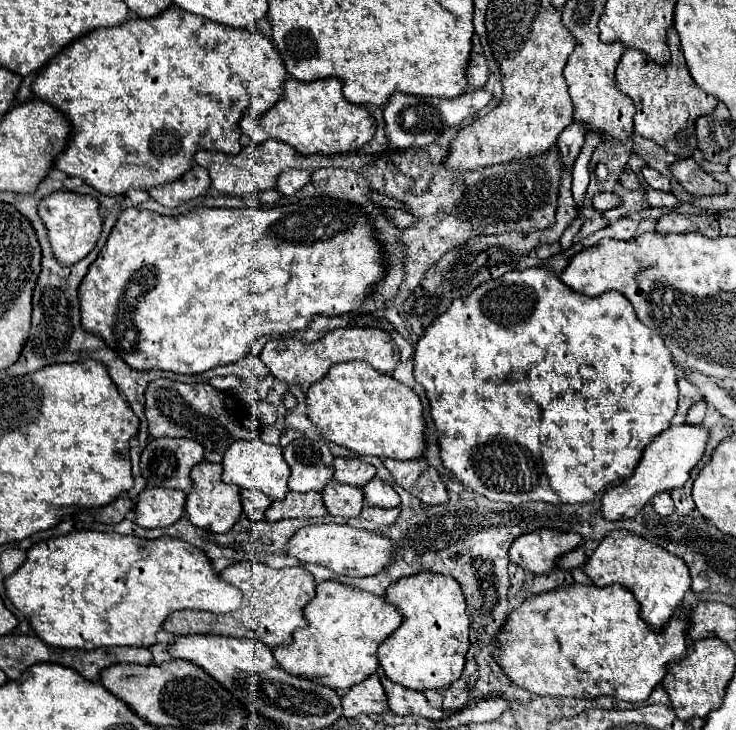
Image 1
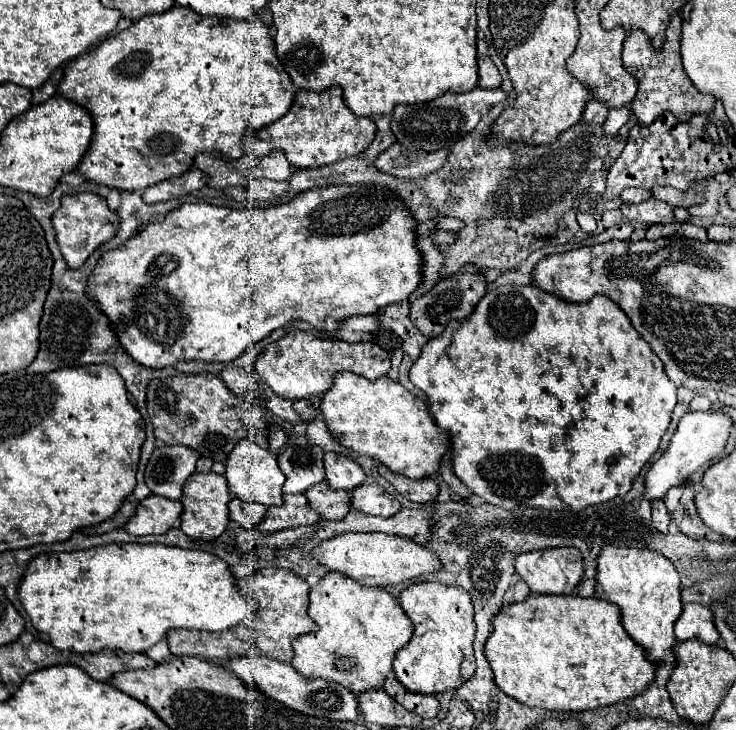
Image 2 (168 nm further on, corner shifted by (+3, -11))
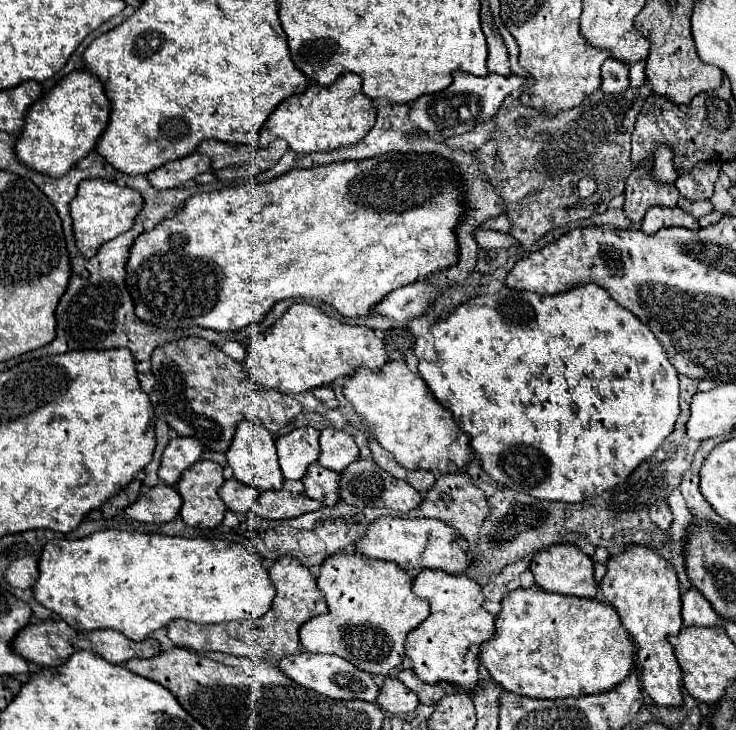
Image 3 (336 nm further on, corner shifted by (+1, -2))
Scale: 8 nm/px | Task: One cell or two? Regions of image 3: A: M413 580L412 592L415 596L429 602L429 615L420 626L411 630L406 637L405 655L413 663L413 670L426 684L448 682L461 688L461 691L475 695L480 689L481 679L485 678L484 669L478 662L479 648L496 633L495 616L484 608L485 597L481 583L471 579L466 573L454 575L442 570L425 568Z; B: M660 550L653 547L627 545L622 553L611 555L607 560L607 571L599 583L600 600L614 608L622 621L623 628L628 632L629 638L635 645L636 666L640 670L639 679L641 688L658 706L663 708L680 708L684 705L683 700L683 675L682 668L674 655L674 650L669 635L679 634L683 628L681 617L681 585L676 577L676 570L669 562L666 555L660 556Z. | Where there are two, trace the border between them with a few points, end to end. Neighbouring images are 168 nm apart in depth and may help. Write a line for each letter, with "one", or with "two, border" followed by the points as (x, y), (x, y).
A: one
B: one

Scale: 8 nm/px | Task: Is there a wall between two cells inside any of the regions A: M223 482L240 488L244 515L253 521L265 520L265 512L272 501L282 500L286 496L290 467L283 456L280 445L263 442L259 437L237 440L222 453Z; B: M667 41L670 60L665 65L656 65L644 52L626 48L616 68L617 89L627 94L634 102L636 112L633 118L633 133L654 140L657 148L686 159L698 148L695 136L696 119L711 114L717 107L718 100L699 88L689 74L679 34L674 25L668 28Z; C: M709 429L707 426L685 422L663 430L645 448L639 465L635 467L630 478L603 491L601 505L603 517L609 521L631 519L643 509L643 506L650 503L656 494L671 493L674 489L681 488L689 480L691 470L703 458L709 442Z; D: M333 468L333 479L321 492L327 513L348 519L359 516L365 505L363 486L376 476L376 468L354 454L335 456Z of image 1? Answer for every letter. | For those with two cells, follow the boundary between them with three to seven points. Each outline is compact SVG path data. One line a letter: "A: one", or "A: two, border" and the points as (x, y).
A: two, border (240, 489), (258, 489), (271, 501)
B: one
C: one
D: two, border (333, 479), (341, 483), (357, 485), (361, 489)

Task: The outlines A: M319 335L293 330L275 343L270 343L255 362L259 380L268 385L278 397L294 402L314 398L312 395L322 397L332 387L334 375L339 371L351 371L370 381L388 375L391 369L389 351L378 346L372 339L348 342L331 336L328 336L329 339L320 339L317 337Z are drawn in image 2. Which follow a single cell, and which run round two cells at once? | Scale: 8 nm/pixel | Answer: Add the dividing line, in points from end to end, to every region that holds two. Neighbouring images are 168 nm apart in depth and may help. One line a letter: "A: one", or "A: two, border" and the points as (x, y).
A: one

